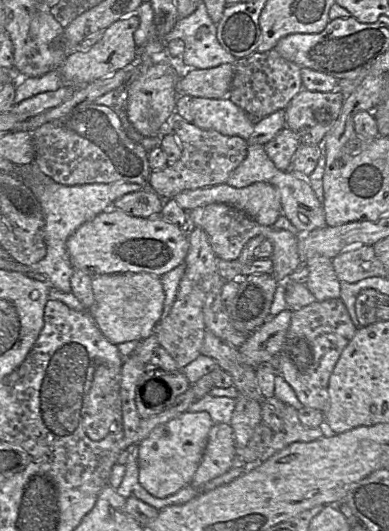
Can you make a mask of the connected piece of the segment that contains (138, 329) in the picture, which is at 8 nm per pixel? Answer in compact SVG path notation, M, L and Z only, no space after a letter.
M119 273L93 276L94 303L89 309L102 334L113 344L149 337L161 320L165 294L161 279L149 273Z

